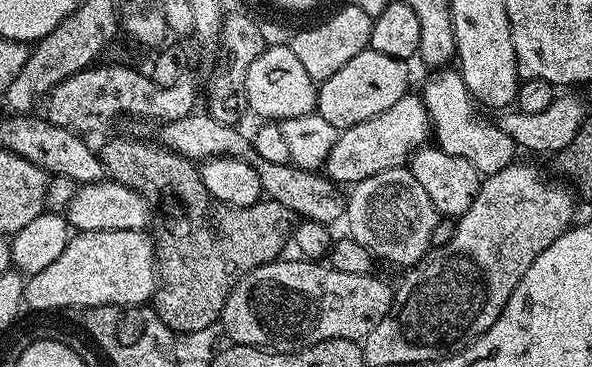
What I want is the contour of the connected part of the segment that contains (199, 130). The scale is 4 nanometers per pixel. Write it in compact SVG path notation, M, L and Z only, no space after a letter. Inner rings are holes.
M195 113L171 123L163 123L160 131L162 131L160 136L162 146L175 151L177 155L183 155L185 159L205 161L214 159L217 155L231 155L252 164L260 177L263 196L284 205L299 220L311 219L317 223L334 225L337 219L339 222L345 216L346 195L339 184L327 179L325 174L318 171L305 171L291 162L275 165L272 161L264 161L264 157L255 153L253 142L247 136L245 139L238 132L240 130L237 126L222 124L209 113L202 113L202 115Z

